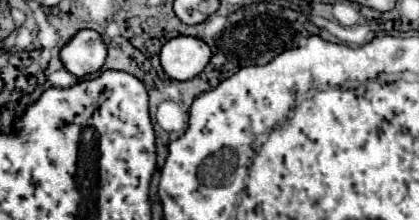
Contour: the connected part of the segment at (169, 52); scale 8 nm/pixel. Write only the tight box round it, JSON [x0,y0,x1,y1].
[161,37,211,81]

